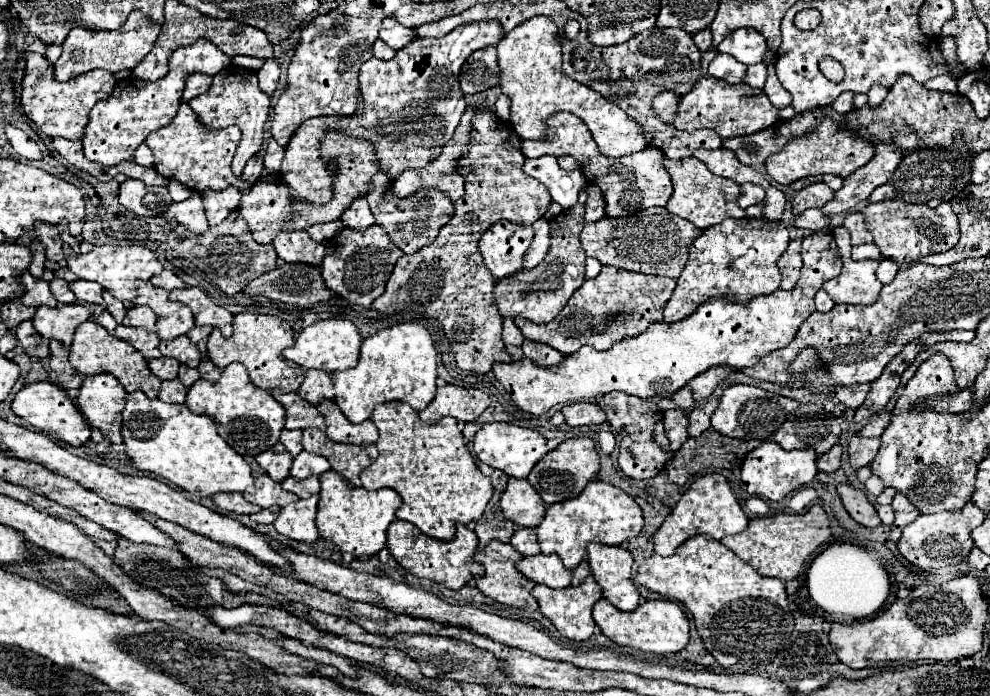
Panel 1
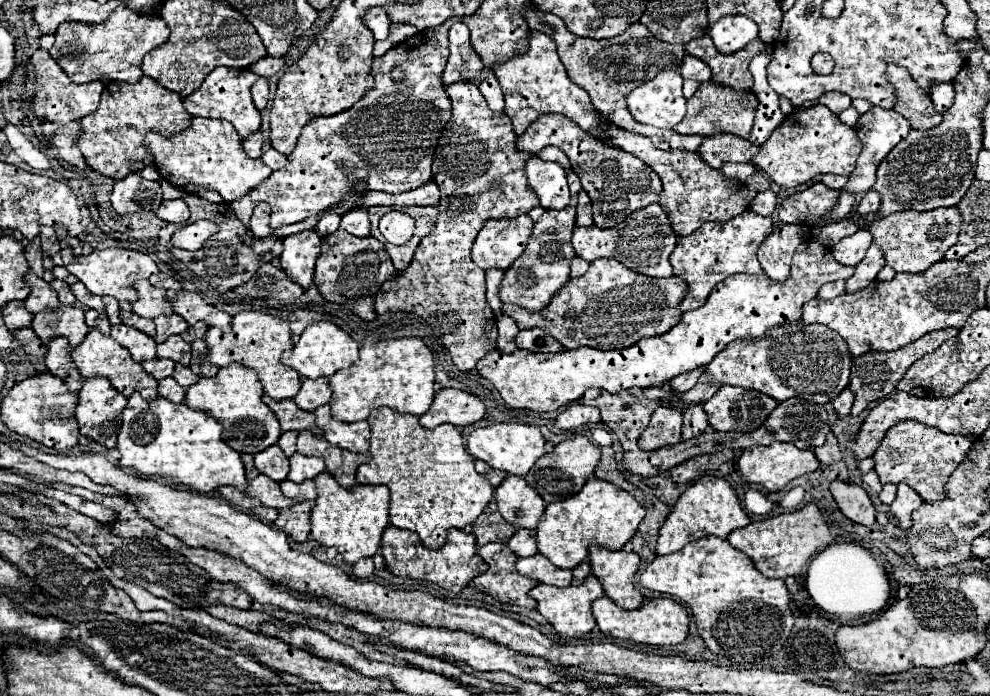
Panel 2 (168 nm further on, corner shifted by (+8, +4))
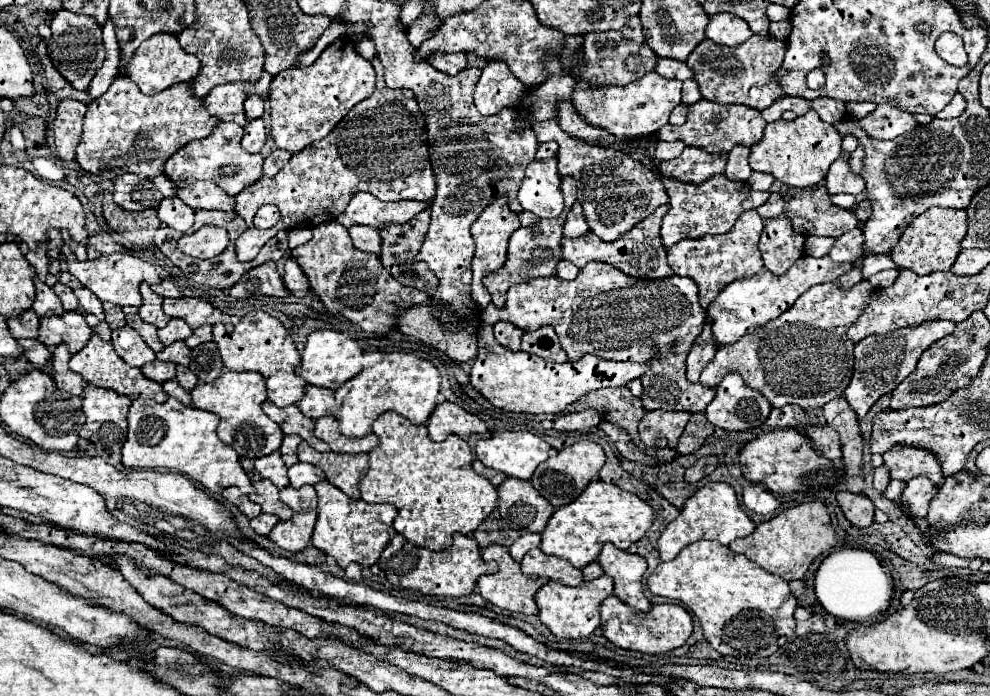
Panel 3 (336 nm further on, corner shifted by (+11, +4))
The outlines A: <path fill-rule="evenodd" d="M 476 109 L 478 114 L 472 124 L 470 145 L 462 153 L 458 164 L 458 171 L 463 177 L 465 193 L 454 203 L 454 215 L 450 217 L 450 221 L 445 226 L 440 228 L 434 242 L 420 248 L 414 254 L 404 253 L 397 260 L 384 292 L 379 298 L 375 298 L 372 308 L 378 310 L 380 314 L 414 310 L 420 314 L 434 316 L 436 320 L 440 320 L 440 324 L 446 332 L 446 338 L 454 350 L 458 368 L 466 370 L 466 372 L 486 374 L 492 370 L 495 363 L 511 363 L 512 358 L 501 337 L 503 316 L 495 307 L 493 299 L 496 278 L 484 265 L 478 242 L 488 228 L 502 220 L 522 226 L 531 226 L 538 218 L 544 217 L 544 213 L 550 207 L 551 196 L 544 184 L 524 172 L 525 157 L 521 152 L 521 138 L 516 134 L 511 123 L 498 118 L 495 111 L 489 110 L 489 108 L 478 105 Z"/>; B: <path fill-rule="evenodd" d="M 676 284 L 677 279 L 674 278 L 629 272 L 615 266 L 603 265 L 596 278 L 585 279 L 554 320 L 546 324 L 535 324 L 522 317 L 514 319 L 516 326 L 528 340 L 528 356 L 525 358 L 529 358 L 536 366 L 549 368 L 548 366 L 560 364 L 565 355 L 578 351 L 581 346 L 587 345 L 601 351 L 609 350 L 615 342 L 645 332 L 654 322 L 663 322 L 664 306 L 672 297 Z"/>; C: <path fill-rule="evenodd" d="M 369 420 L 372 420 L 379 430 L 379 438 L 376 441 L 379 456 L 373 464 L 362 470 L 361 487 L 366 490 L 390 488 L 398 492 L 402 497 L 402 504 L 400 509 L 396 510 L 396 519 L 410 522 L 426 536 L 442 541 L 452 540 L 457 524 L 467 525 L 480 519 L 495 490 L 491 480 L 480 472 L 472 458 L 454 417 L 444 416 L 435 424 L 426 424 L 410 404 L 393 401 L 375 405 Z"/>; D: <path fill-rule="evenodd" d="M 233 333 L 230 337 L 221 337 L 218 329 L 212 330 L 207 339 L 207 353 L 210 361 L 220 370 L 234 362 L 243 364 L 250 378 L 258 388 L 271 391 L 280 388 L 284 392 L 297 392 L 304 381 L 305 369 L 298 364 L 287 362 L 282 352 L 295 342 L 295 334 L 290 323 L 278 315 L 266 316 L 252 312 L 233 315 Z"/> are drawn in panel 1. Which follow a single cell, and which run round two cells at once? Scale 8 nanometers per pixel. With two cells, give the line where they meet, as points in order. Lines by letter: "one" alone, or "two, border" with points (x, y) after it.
A: one
B: two, border (528, 340), (547, 343), (565, 354)
C: one
D: one

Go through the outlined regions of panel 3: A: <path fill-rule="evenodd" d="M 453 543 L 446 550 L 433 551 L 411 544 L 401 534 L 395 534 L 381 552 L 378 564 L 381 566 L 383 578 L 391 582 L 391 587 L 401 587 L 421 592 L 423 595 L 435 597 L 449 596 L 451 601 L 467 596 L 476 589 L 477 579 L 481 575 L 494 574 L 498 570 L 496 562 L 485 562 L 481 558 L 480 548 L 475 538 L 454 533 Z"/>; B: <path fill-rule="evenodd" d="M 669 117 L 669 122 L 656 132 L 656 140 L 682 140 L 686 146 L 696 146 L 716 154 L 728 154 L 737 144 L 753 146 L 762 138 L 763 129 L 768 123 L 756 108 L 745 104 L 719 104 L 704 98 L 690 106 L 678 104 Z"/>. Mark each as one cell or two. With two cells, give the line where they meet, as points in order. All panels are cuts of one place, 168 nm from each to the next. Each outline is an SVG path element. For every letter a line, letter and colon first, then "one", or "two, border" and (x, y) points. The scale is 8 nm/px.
A: one
B: two, border (689, 106), (683, 123), (680, 125), (668, 123)

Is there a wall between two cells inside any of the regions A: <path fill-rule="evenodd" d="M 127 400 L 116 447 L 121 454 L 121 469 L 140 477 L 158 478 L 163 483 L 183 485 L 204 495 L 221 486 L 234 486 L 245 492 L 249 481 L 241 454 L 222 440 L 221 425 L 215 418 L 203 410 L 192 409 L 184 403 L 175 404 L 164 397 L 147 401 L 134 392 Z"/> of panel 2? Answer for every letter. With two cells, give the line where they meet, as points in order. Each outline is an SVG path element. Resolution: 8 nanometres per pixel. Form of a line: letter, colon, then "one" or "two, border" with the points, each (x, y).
A: one

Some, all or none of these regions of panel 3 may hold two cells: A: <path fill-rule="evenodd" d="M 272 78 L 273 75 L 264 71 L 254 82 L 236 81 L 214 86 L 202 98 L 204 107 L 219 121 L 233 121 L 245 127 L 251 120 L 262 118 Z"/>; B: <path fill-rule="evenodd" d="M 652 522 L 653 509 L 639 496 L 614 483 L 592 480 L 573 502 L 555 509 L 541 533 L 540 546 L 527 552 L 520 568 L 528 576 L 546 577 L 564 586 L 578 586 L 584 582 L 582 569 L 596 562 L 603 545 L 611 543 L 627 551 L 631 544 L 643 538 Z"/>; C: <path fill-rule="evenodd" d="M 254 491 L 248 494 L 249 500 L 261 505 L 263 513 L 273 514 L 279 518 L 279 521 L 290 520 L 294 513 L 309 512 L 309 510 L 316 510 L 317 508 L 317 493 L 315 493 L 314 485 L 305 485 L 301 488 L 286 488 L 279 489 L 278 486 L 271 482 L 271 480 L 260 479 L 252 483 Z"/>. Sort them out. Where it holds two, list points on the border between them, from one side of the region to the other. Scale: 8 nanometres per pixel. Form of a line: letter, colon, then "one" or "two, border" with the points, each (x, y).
A: two, border (264, 96), (252, 94), (244, 100), (243, 110), (246, 117), (250, 120)
B: two, border (538, 548), (545, 553), (567, 559), (575, 567), (581, 569)
C: two, border (280, 489), (279, 498), (293, 513)

